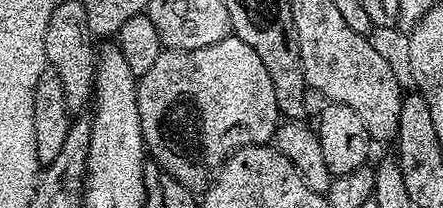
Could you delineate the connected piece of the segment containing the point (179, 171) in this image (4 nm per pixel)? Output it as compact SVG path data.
M235 35L224 37L210 47L197 49L164 49L154 67L136 82L138 119L147 156L165 169L182 187L193 191L209 184L214 170L225 158L247 145L266 145L276 136L276 127L282 120L278 99L274 99L274 83L258 59L254 47L242 43Z

